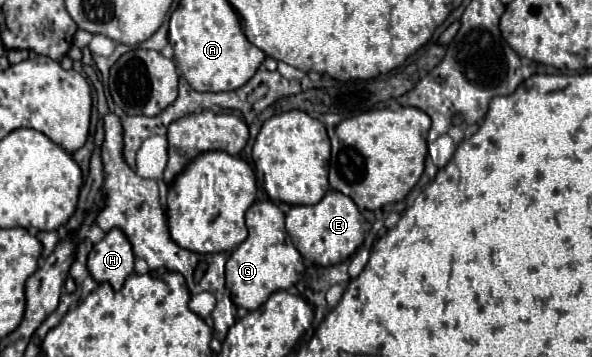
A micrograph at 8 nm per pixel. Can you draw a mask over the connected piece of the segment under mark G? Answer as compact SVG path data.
M271 200L255 202L245 214L245 222L249 236L233 250L227 260L226 285L231 290L231 300L235 306L257 310L265 302L265 298L269 298L269 294L291 288L301 278L305 266L299 266L301 254L297 252L285 230L285 214L277 204L273 204Z

